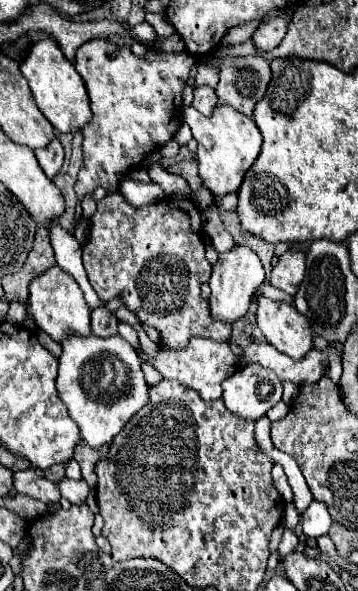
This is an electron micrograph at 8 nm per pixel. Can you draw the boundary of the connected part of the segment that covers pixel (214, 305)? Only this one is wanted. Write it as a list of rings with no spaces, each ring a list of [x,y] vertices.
[[[235,244],[229,252],[219,254],[219,260],[217,260],[211,280],[209,280],[209,286],[213,290],[211,298],[209,298],[211,314],[223,322],[229,322],[229,324],[243,318],[257,288],[263,284],[263,280],[265,280],[265,270],[261,266],[261,260],[249,246]]]

